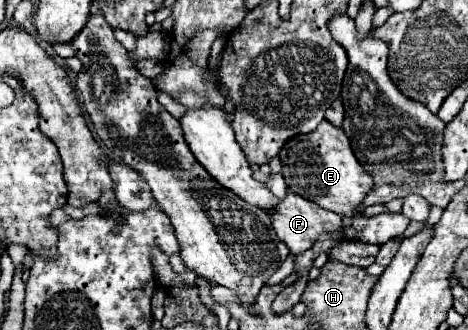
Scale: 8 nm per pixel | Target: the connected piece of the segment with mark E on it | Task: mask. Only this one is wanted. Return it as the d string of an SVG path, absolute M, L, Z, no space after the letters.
M322 120L322 124L318 124L318 128L310 134L290 138L282 146L278 158L282 162L282 176L290 192L296 192L340 216L354 216L354 208L366 198L374 184L372 176L356 160L350 140L342 128L336 128L328 120Z

